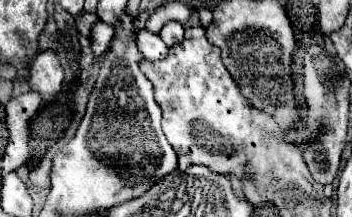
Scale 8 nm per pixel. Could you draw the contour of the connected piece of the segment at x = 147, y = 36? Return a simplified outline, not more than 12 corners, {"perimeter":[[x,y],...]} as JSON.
{"perimeter":[[137,32],[145,60],[163,60],[167,46],[157,34]]}

